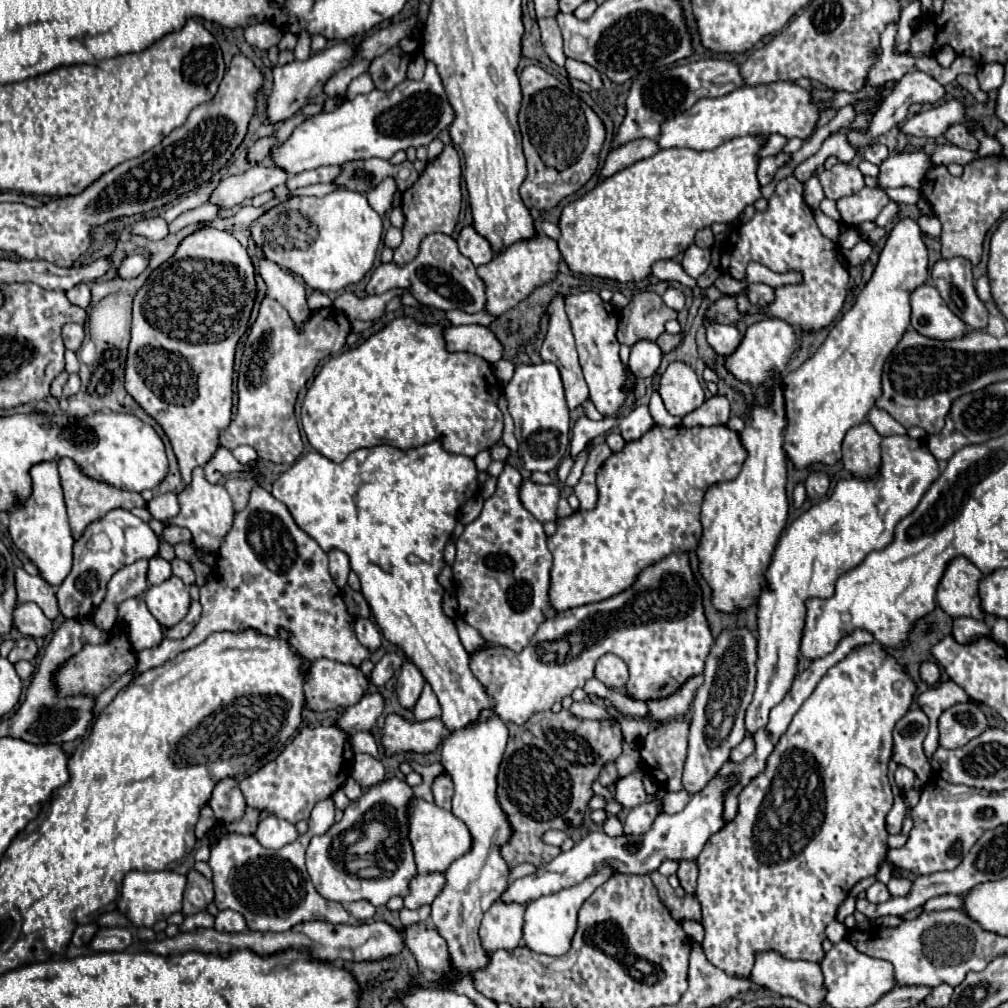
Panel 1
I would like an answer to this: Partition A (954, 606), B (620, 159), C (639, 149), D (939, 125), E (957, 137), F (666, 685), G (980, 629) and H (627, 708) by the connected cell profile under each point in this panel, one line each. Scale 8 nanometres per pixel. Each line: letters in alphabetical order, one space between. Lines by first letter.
A
B C
D
E
F
G
H

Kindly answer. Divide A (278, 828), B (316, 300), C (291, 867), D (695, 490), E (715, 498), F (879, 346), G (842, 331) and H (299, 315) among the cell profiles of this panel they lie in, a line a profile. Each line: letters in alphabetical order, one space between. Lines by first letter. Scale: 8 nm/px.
A
B
C
D
E
F G
H

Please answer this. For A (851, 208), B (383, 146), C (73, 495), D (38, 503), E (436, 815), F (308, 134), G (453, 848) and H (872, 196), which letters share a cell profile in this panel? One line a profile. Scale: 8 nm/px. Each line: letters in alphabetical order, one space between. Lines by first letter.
A H
B F
C
D
E G

